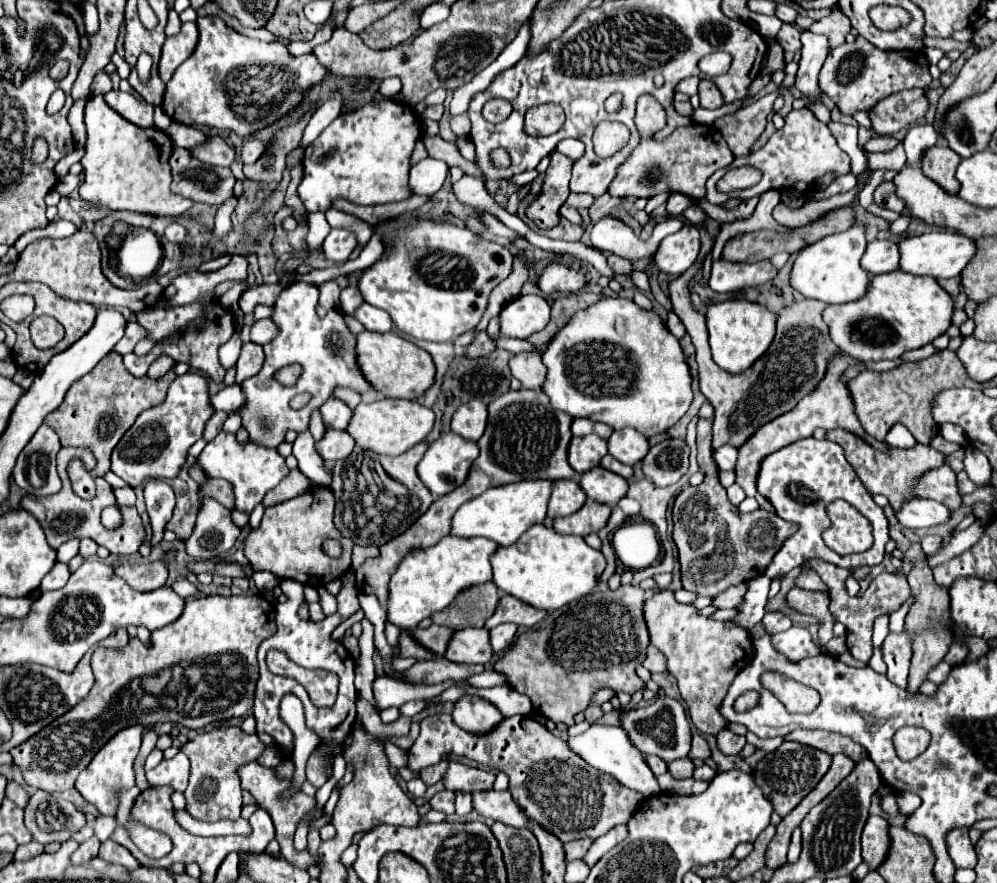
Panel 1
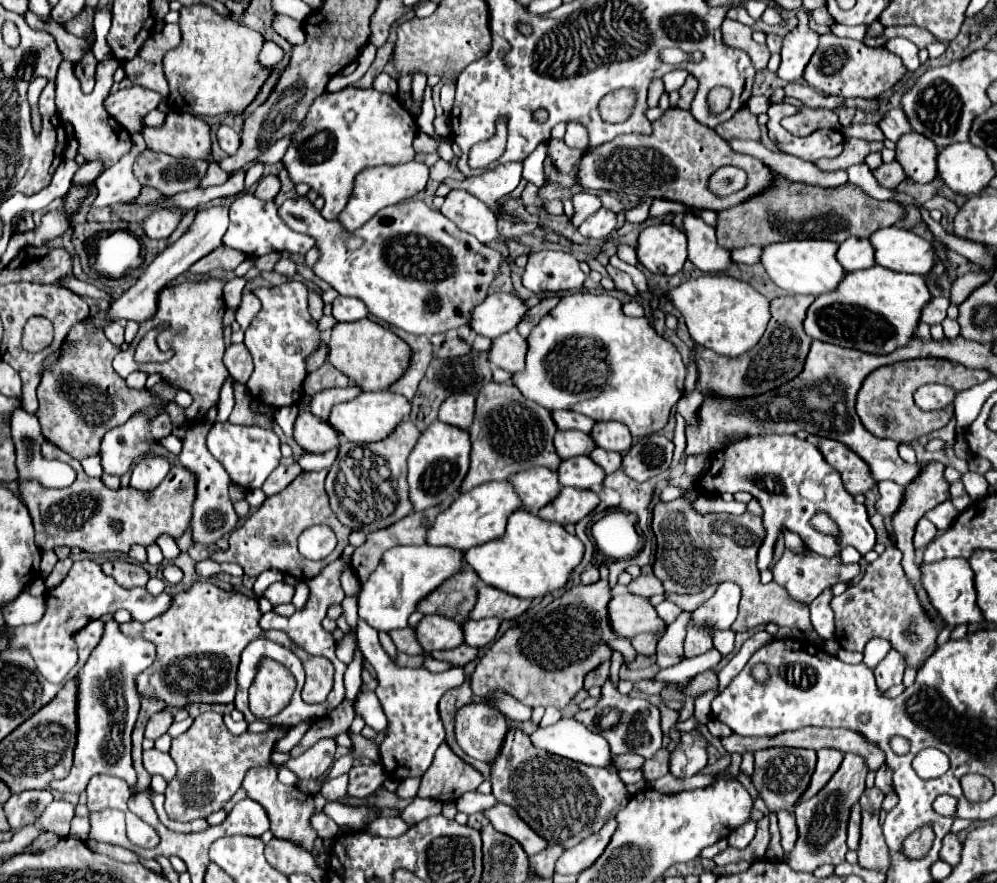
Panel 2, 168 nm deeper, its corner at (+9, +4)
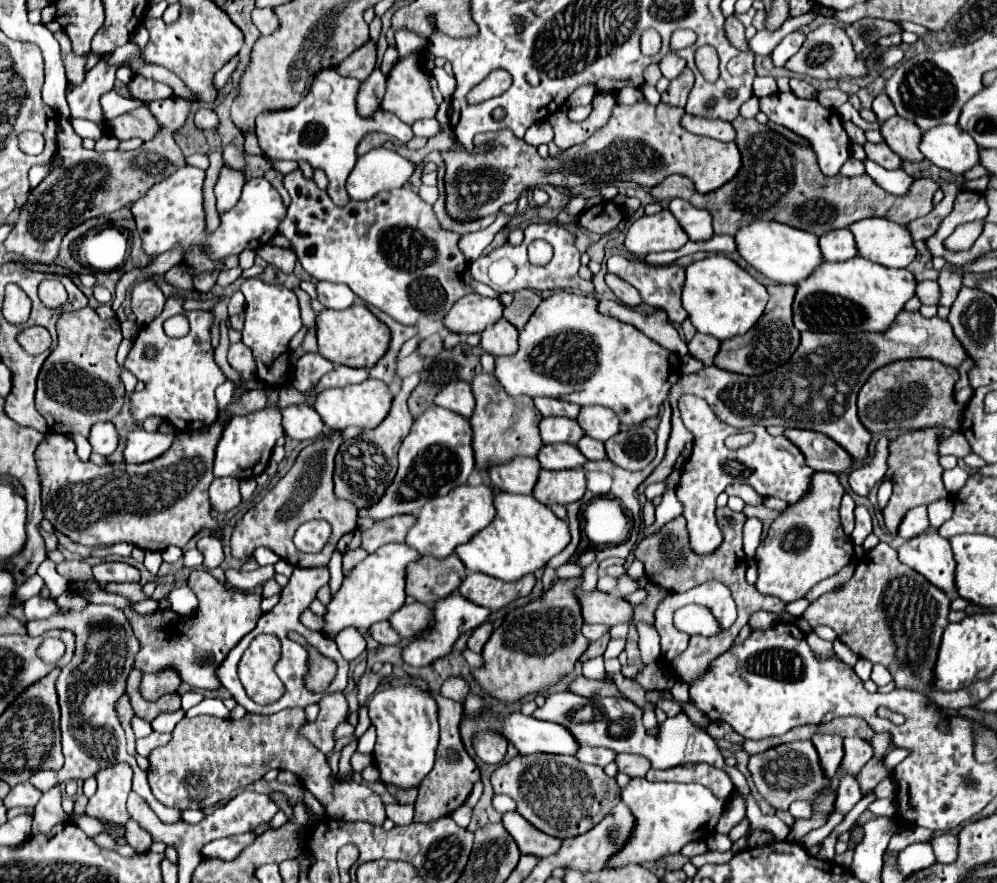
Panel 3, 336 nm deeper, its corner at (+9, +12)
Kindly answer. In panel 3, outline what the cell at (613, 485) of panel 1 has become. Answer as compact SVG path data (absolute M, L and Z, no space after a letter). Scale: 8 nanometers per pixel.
M544 444L536 458L540 460L540 466L546 470L580 468L586 462L574 444Z

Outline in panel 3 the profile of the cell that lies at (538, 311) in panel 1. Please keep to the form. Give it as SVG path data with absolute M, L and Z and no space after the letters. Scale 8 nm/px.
M468 294L454 302L442 324L454 334L476 334L500 320L502 310L504 306L500 300L484 298L480 294Z

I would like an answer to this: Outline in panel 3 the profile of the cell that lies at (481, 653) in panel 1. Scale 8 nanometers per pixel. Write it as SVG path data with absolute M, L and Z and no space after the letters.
M420 602L404 604L388 618L388 622L406 640L418 636L428 626L428 622L432 622L432 608Z

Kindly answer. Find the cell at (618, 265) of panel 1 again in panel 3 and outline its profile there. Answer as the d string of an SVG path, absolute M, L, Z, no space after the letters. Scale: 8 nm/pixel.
M606 274L606 284L610 286L610 290L616 294L616 298L626 304L628 308L634 308L638 306L642 300L640 300L640 294L636 292L636 288L632 288L628 282L620 280L618 276L612 276L612 274Z

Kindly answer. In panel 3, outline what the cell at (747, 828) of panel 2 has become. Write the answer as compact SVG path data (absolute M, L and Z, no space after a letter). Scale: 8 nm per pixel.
M712 834L706 838L706 846L708 850L718 850L718 852L726 852L732 848L733 842L730 842L728 834Z

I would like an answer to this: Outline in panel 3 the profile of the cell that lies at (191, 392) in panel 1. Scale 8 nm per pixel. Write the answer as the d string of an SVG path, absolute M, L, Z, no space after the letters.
M98 422L90 428L88 442L92 446L92 452L102 454L102 456L110 456L118 446L116 428L110 422Z

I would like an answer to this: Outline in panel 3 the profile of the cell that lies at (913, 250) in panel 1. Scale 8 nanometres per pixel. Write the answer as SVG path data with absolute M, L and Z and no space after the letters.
M864 218L848 230L854 234L858 256L886 268L906 268L916 256L908 228L888 218Z

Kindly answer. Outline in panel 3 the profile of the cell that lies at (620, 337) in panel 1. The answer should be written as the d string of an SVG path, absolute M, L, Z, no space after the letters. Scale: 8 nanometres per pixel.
M554 292L554 296L548 296L546 300L542 300L534 316L520 330L518 352L512 356L496 358L494 376L510 396L522 396L522 394L530 398L548 396L548 398L574 402L578 406L600 404L610 408L622 424L640 424L646 418L652 418L658 414L662 402L668 398L668 388L678 380L680 360L670 350L666 354L666 348L662 348L660 344L644 336L634 326L602 316L596 310L596 306L598 306L596 298L580 296L572 292Z

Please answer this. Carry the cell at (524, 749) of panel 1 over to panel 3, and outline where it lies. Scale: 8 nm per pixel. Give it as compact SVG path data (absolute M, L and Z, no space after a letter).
M516 756L508 764L502 764L492 774L492 786L496 794L506 794L518 804L518 814L524 816L534 828L548 836L570 838L576 834L584 834L594 828L608 810L612 810L620 800L620 786L614 778L606 776L602 768L582 764L576 756Z

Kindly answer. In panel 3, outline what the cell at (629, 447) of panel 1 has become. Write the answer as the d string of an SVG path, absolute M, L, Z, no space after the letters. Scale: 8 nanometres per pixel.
M582 406L576 416L576 422L586 436L596 438L600 442L612 438L620 430L616 414L604 406Z

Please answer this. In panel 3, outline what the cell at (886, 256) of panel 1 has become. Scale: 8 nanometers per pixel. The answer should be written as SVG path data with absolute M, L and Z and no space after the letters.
M848 228L832 230L820 236L820 252L824 260L830 262L842 262L856 256L856 242L854 236L848 232Z

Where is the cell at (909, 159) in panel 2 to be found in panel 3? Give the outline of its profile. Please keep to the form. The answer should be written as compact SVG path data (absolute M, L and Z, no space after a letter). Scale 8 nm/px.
M892 116L880 124L880 134L884 136L884 142L902 158L908 162L920 162L924 156L920 156L918 144L920 144L920 128L912 124L910 120L904 120L900 116Z

